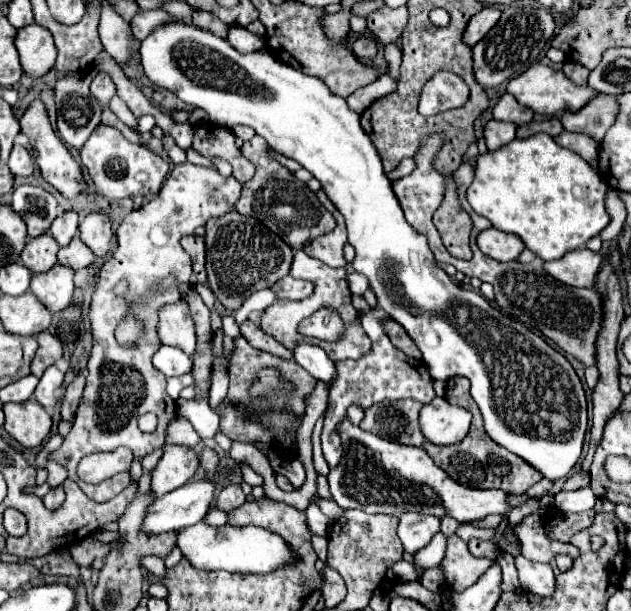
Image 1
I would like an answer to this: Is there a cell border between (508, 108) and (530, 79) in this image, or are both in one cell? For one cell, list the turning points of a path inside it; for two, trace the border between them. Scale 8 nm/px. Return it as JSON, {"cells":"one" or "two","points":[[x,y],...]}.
{"cells":"two","points":[[506,93],[513,95],[517,99],[517,102],[519,104],[523,104],[523,106],[531,108],[531,110],[533,110],[534,113]]}

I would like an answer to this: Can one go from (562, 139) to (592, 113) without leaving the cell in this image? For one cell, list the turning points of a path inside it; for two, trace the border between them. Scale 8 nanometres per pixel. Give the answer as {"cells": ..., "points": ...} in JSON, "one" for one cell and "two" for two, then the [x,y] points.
{"cells":"two","points":[[564,129],[569,132],[586,134],[587,136],[593,138],[595,142],[600,143]]}

